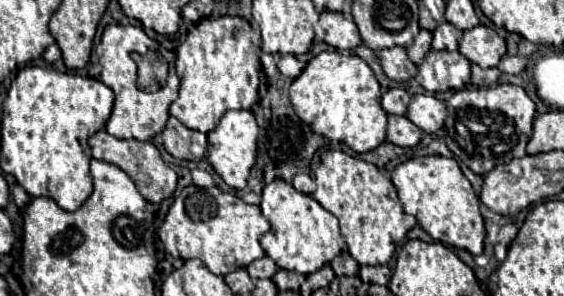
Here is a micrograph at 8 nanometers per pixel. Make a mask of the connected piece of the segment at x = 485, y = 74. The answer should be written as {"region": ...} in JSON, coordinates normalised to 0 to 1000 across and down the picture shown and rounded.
{"region":[[[837,223],[837,284],[840,291],[872,291],[883,277],[883,257],[890,243],[883,230],[851,230],[851,223]]]}

